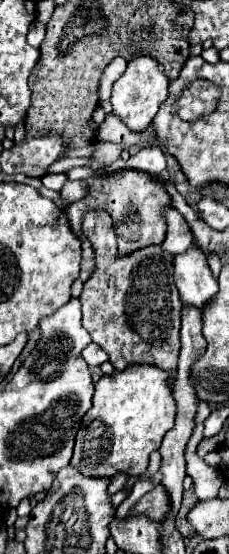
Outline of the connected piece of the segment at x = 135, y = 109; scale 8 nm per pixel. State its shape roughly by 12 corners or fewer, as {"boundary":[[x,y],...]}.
{"boundary":[[133,58],[113,86],[113,112],[129,130],[151,124],[167,98],[163,68]]}

